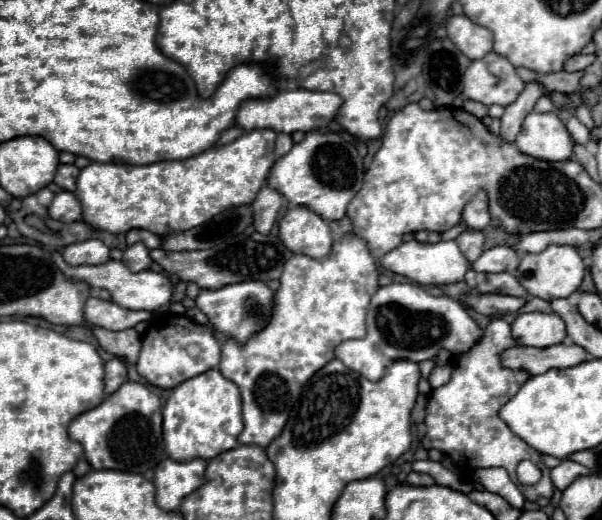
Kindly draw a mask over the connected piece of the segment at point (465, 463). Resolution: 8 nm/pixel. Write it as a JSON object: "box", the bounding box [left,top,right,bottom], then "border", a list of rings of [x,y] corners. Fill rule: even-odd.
{"box":[423,318,553,502],"border":[[[499,318],[493,320],[487,328],[483,338],[479,340],[477,346],[473,346],[465,358],[459,356],[453,360],[453,376],[447,384],[441,388],[433,390],[429,394],[429,406],[427,406],[427,416],[425,416],[425,428],[427,434],[423,436],[423,446],[437,448],[445,452],[449,458],[457,462],[459,468],[465,470],[475,470],[475,468],[489,468],[489,466],[501,466],[509,472],[511,480],[515,486],[523,492],[523,496],[531,502],[535,502],[539,496],[551,498],[553,494],[553,482],[549,478],[549,468],[541,462],[541,454],[527,446],[521,438],[517,438],[505,422],[497,416],[499,408],[511,400],[511,396],[517,394],[521,384],[529,378],[527,372],[513,372],[507,368],[501,368],[499,364],[499,354],[515,344],[511,338],[511,326]],[[521,460],[533,462],[541,472],[541,480],[533,486],[525,486],[517,480],[515,468]]]}

